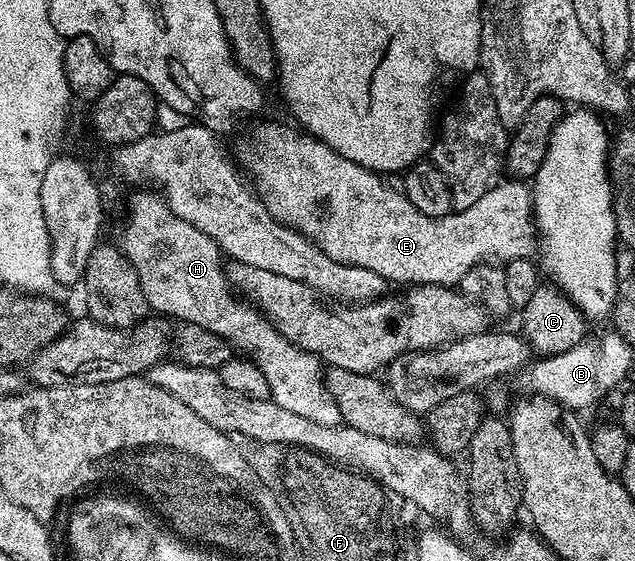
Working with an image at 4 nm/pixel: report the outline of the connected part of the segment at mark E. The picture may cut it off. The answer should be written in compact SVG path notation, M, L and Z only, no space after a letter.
M264 125L258 132L255 144L239 146L236 160L274 219L304 233L311 242L320 246L320 250L324 250L324 254L336 258L336 262L364 266L364 270L373 270L391 285L458 286L464 274L472 270L472 266L483 261L505 262L530 258L535 255L538 247L532 188L529 183L521 180L503 179L473 206L451 211L449 216L429 216L420 214L420 210L412 206L405 191L398 189L397 192L392 185L385 184L382 181L385 179L379 173L344 158L324 141L303 134L294 126Z

